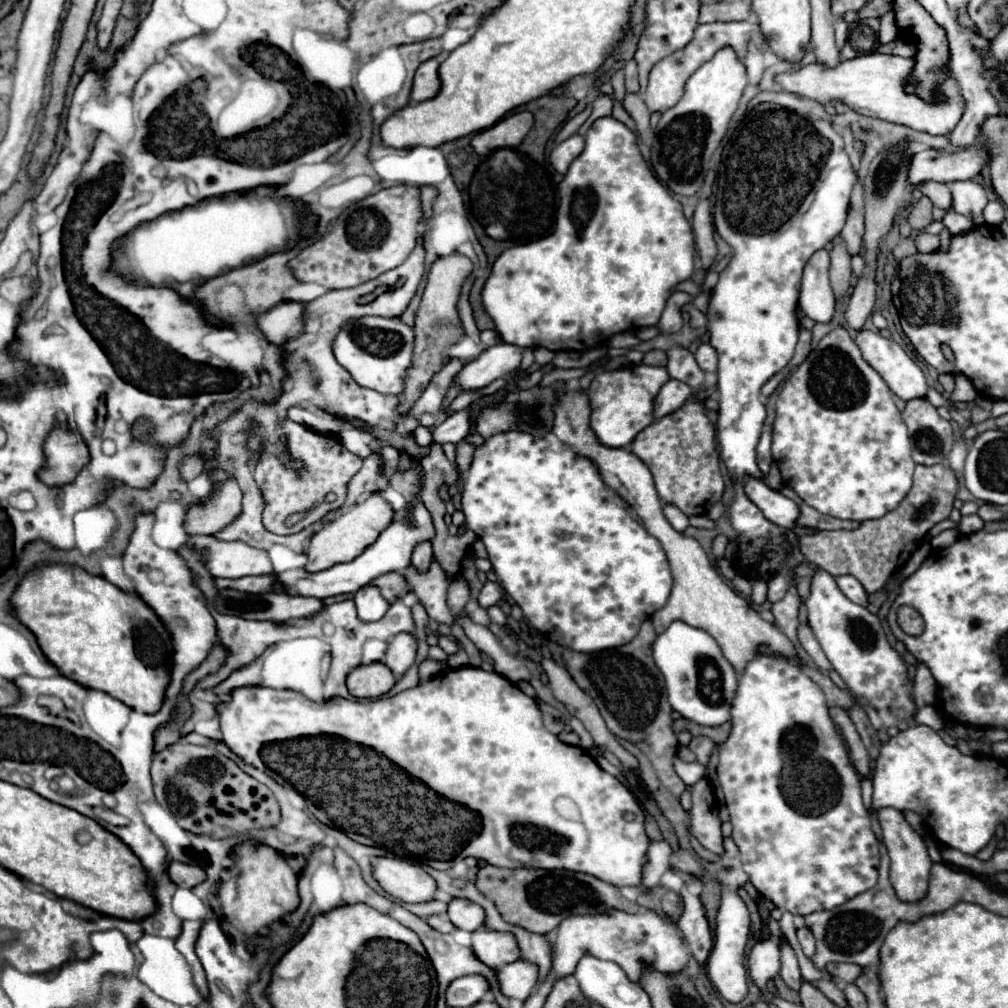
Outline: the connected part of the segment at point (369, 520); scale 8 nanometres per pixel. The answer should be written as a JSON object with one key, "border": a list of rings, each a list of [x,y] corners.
{"border":[[[374,494],[370,496],[368,500],[360,502],[354,506],[354,510],[342,514],[338,520],[326,524],[320,532],[316,532],[308,544],[308,550],[306,550],[306,556],[308,556],[308,562],[304,566],[306,572],[320,572],[320,570],[328,570],[332,568],[334,564],[340,564],[340,562],[350,562],[354,560],[358,554],[364,552],[366,546],[370,546],[378,534],[392,522],[394,518],[394,512],[392,508],[388,506],[388,502]]]}

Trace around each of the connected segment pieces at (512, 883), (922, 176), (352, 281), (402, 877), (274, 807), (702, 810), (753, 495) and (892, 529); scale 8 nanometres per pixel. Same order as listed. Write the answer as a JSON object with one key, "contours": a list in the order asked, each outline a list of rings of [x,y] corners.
{"contours":[[[[486,864],[480,868],[476,876],[476,888],[496,904],[498,912],[508,924],[520,926],[534,934],[546,934],[552,928],[558,928],[558,924],[572,912],[588,914],[588,912],[604,912],[608,908],[618,908],[624,912],[636,910],[636,906],[628,902],[616,886],[602,882],[590,874],[568,870],[554,870],[554,872],[532,868],[506,870]]],[[[982,144],[974,150],[962,150],[956,154],[946,154],[938,150],[924,150],[914,154],[908,164],[908,184],[916,186],[928,180],[936,182],[956,182],[956,180],[970,180],[972,176],[980,174],[986,166],[986,152]]],[[[392,186],[350,204],[326,228],[326,234],[288,262],[300,282],[318,282],[328,290],[360,286],[406,260],[416,244],[416,226],[422,218],[420,194],[414,186]]],[[[398,856],[374,858],[372,876],[390,896],[402,902],[428,902],[436,890],[436,882],[421,864]]],[[[170,744],[162,752],[154,754],[152,758],[152,786],[154,786],[154,798],[156,802],[170,812],[176,822],[194,834],[208,834],[212,838],[224,838],[238,832],[248,832],[250,828],[262,828],[262,826],[274,826],[278,822],[278,804],[274,794],[260,782],[256,782],[252,776],[244,774],[240,766],[216,752],[210,746],[194,746],[194,744]]],[[[706,778],[692,786],[692,810],[688,832],[710,852],[722,854],[722,834],[718,818],[718,802]]],[[[746,476],[744,478],[744,492],[746,496],[762,510],[764,518],[780,528],[794,528],[798,518],[798,506],[786,498],[784,494],[768,488],[760,478]]],[[[940,462],[936,466],[916,466],[914,484],[906,498],[894,510],[878,520],[860,522],[860,526],[854,530],[818,530],[814,534],[798,534],[800,552],[806,556],[808,562],[832,576],[850,574],[858,578],[864,590],[868,594],[874,594],[884,588],[892,574],[902,570],[902,566],[920,546],[928,530],[950,516],[956,494],[958,478],[948,462]]]]}

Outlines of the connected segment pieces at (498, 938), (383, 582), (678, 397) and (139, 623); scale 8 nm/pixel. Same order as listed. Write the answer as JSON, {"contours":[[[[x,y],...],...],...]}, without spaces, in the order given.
{"contours":[[[[478,928],[476,932],[472,932],[472,952],[492,970],[498,970],[500,966],[512,964],[520,958],[520,950],[512,934],[490,932],[486,928]]],[[[398,572],[382,574],[380,578],[374,578],[370,584],[372,584],[372,586],[378,586],[380,592],[382,592],[382,596],[384,596],[388,602],[394,602],[402,592],[408,590],[408,584],[406,584],[404,576],[398,574]]],[[[668,380],[658,396],[654,398],[654,418],[660,420],[672,412],[676,412],[680,406],[684,406],[686,400],[690,400],[692,390],[688,384],[682,384],[678,380]]],[[[42,564],[24,574],[10,594],[10,610],[34,636],[42,654],[70,680],[100,690],[140,712],[156,712],[170,682],[172,640],[158,614],[136,594],[124,592],[102,576],[92,576],[72,564]]]]}

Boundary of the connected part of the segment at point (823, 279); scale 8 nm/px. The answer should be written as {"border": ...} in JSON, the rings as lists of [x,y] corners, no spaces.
{"border":[[[818,250],[804,266],[800,310],[814,322],[830,322],[834,316],[834,292],[830,286],[828,250]]]}

